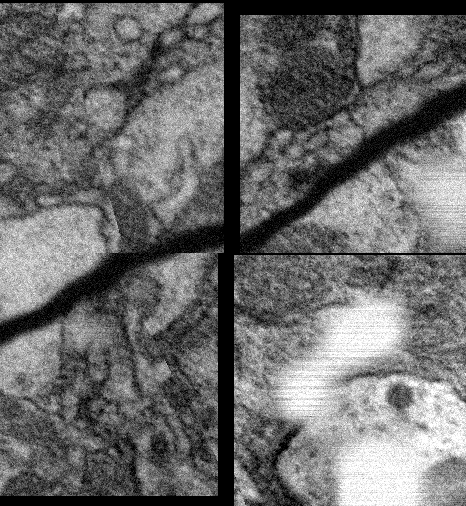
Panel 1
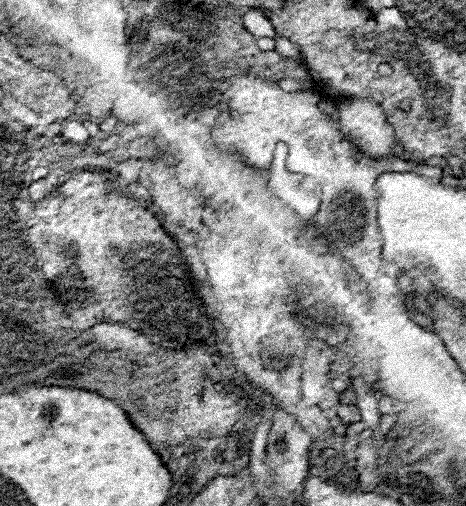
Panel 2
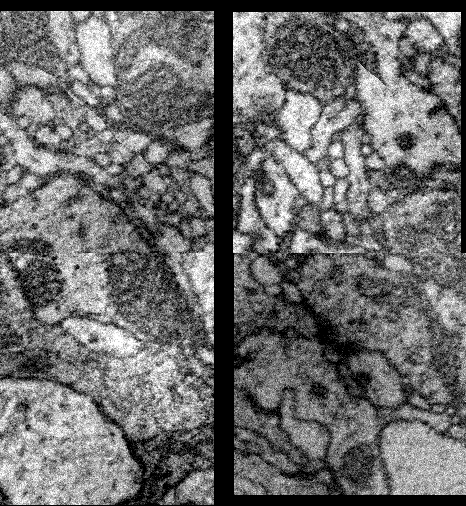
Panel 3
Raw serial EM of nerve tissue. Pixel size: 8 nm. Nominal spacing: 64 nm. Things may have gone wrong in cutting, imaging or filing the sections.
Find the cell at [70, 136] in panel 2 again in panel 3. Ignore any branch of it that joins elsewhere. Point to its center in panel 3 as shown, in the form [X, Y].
[45, 135]

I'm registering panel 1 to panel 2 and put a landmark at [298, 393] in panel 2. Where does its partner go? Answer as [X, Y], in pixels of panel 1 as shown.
[137, 383]

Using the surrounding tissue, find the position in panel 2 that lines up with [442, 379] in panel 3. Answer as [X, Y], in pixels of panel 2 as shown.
[435, 132]

